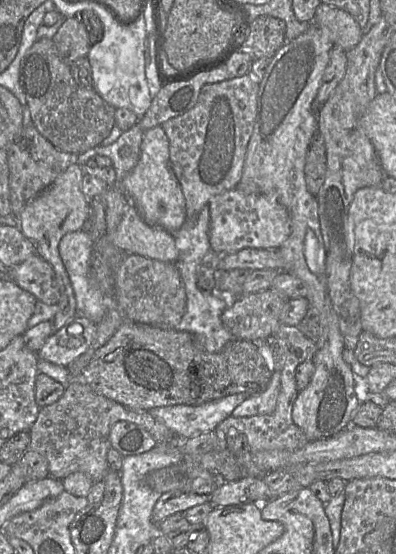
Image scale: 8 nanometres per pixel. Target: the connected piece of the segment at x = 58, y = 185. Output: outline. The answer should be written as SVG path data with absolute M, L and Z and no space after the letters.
M77 164L70 165L63 173L61 173L52 184L50 184L43 192L36 198L30 201L25 208L18 215L18 227L26 238L31 240L35 245L36 254L47 261L53 268L57 283L60 290L59 311L51 321L54 330L61 329L74 317L76 317L76 298L64 264L59 255L58 245L60 239L67 233L82 230L85 228L85 221L90 216L90 200L82 193L82 171Z

